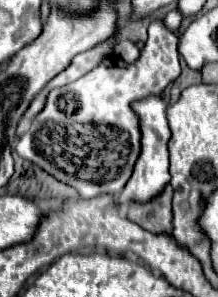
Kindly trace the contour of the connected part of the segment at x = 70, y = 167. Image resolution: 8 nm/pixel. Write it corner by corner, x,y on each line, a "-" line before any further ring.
153,20
149,40
137,62
129,64
113,54
79,80
53,88
45,108
19,138
17,154
77,188
81,198
93,198
105,192
119,194
131,178
139,154
139,124
131,102
149,94
161,96
165,86
181,74
177,42
177,34
163,20

